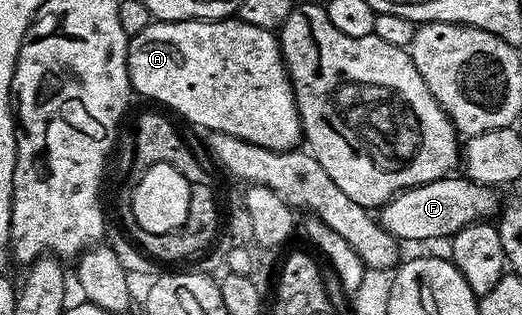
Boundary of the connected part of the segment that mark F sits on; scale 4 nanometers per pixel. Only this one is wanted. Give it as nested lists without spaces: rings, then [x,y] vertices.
[[[447,176],[440,180],[432,180],[428,184],[413,186],[394,195],[381,207],[380,221],[382,227],[393,238],[403,243],[430,242],[433,238],[446,240],[468,224],[493,219],[500,210],[498,194],[499,191],[495,187],[473,182],[471,178]]]

